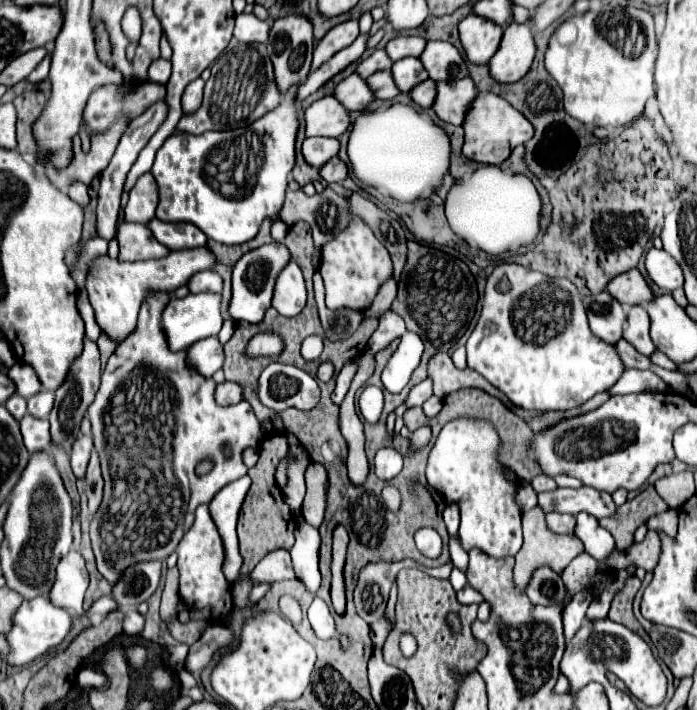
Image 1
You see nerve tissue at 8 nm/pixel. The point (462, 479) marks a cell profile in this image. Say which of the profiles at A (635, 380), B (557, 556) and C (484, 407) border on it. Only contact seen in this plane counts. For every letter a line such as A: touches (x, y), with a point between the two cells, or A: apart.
A: apart
B: touches (521, 534)
C: touches (476, 418)

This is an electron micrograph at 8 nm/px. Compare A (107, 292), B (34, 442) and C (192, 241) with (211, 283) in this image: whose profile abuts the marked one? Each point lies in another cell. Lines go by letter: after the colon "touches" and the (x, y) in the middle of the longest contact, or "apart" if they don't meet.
A: touches (197, 273)
B: apart
C: apart

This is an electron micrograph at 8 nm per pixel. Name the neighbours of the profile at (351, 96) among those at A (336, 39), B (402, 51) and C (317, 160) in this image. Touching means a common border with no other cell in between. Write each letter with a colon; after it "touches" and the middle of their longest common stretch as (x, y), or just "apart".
A: apart
B: apart
C: apart

